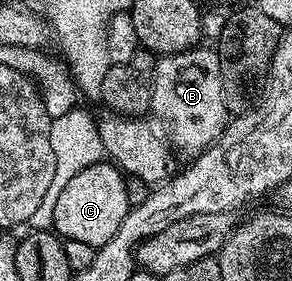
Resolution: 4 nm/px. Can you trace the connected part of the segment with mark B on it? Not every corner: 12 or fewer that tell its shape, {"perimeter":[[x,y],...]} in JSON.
{"perimeter":[[214,48],[155,63],[151,113],[187,159],[229,120]]}

